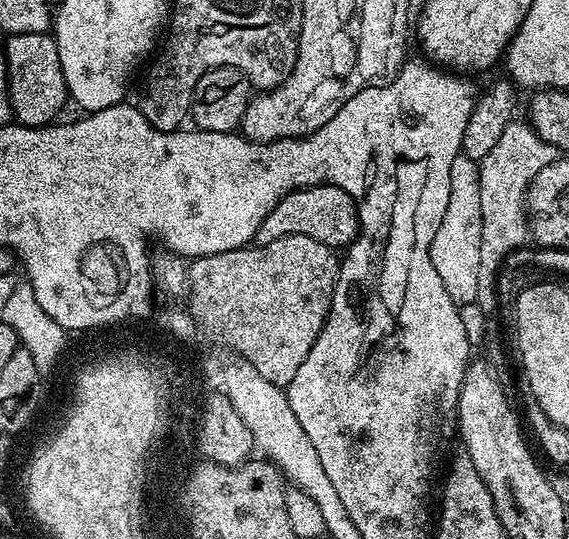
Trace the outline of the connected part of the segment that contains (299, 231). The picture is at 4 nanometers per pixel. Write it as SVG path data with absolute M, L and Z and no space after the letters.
M323 183L308 189L296 189L279 199L276 207L268 211L264 223L260 223L253 244L267 245L288 235L308 235L308 239L316 239L316 243L324 243L335 251L342 251L357 242L359 228L358 208L354 206L354 200L340 187Z

